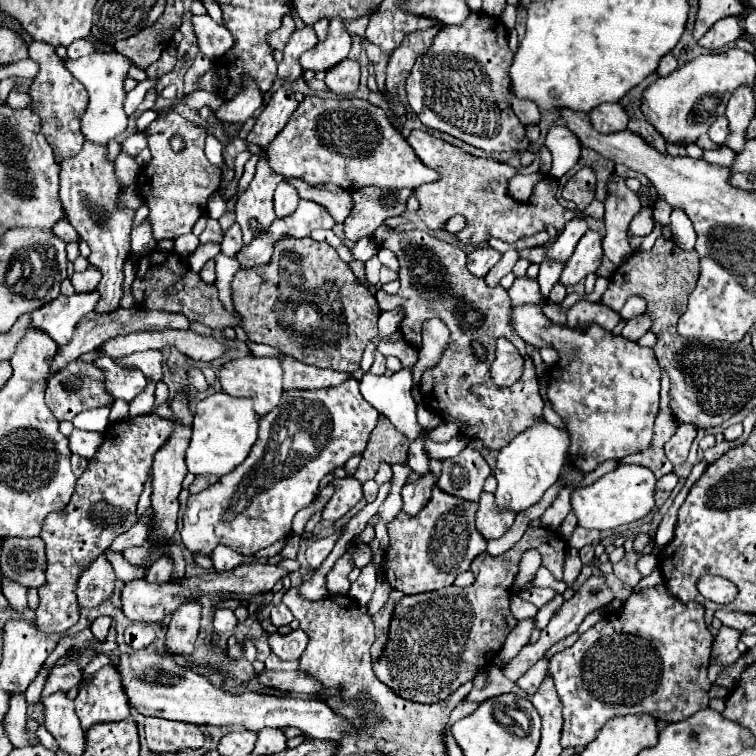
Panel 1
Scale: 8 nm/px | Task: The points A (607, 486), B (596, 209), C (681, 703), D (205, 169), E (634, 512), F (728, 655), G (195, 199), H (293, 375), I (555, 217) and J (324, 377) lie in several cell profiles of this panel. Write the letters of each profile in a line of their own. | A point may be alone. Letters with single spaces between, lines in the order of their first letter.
A E
B
C
D G
F
H J
I

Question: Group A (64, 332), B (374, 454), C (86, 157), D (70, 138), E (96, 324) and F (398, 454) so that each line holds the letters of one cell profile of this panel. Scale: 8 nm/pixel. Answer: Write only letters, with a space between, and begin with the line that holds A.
A
B F
C
D
E

